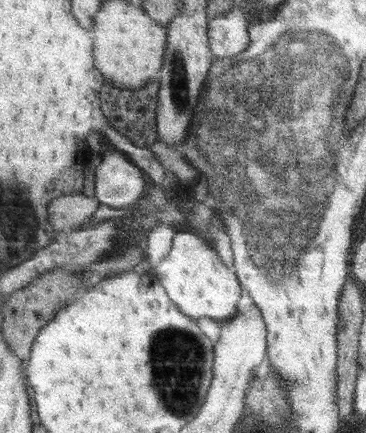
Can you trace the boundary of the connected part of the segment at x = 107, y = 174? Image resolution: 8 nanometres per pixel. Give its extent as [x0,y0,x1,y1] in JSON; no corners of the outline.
[95,151,149,209]

